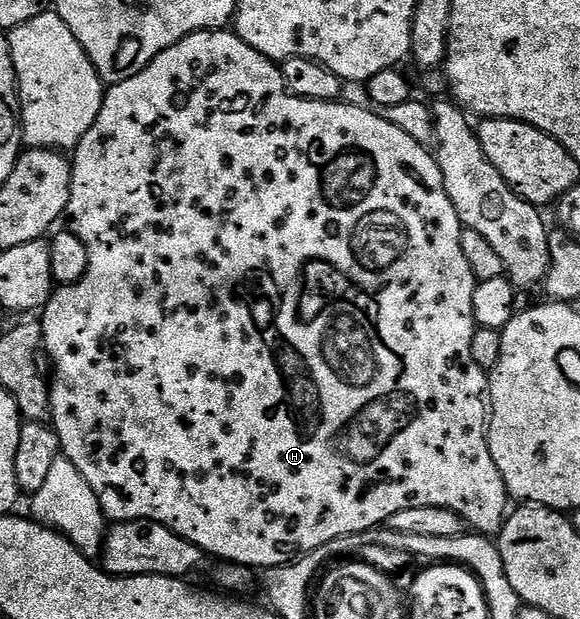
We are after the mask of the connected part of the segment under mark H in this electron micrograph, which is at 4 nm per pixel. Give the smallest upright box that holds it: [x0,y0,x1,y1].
[40,30,508,570]

